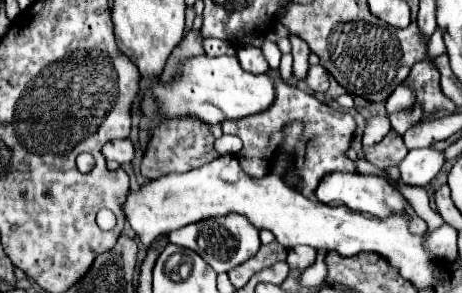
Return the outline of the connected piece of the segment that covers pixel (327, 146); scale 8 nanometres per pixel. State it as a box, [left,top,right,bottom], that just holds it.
[223,69,355,201]

